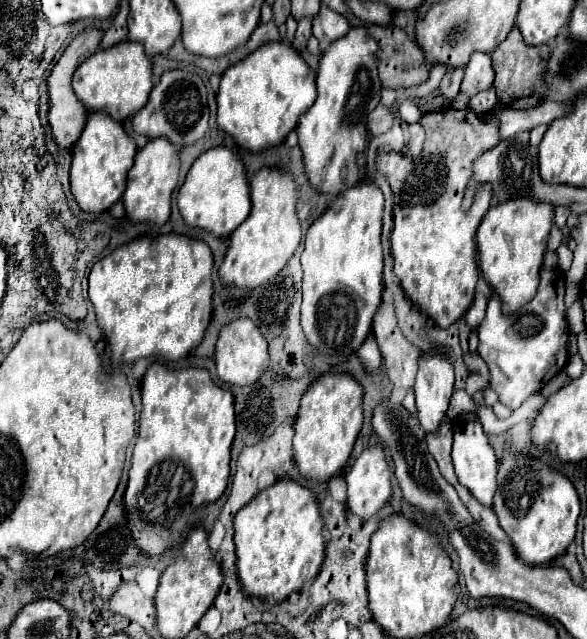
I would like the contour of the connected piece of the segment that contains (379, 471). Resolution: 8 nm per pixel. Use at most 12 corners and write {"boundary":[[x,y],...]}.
{"boundary":[[381,447],[345,473],[347,509],[367,521],[391,497]]}

